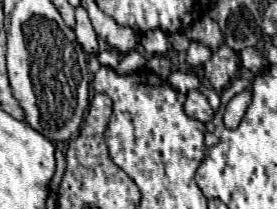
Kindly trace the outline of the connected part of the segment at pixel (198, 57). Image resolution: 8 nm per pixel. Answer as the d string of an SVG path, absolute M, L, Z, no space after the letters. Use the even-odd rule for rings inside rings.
M191 42L189 50L187 50L187 64L191 70L199 70L203 68L203 64L209 60L209 54L211 50L203 44L197 44L197 42Z

